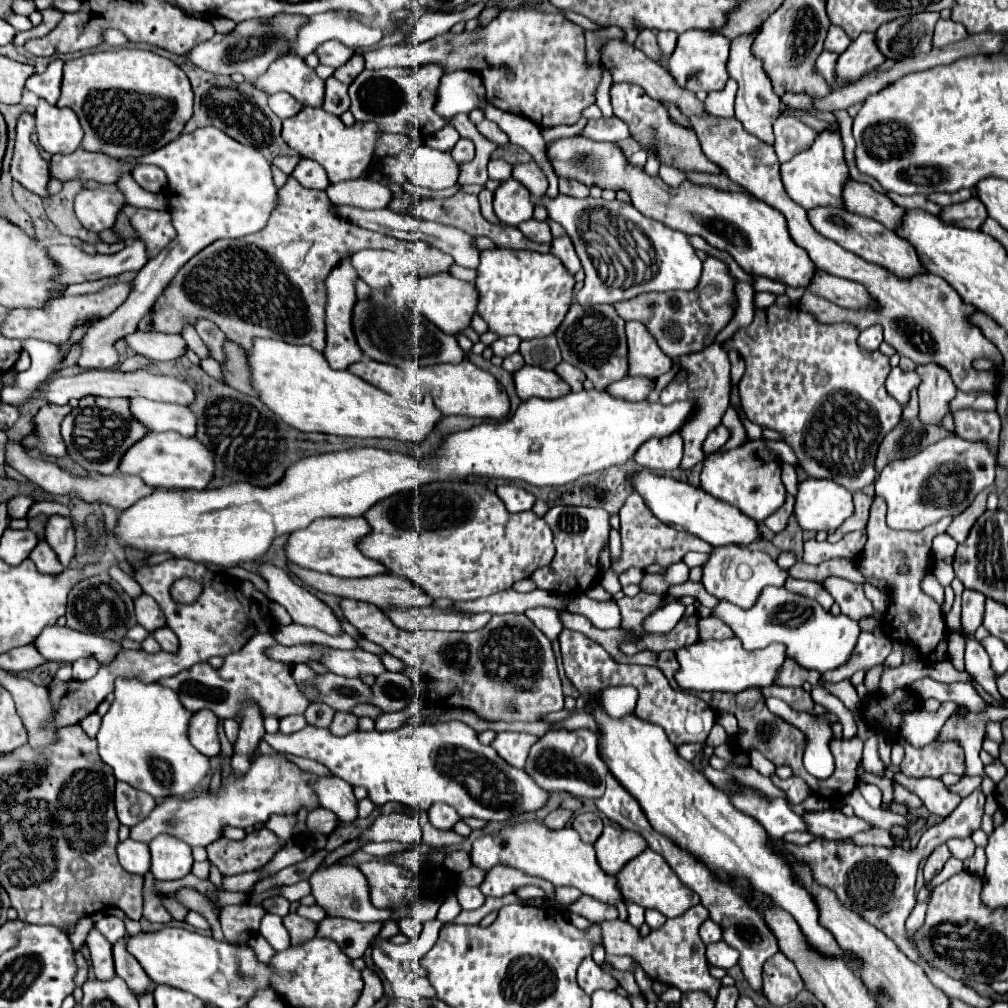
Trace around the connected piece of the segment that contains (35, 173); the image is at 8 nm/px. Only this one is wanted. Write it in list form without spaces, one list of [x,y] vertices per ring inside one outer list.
[[[23,114],[17,122],[17,142],[15,156],[11,162],[11,176],[29,192],[47,198],[47,184],[51,180],[49,164],[39,156],[37,146],[31,142],[31,132],[35,126],[35,118],[31,114]]]

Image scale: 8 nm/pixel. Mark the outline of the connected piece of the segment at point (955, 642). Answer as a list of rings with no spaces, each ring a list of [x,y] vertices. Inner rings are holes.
[[[951,632],[949,638],[947,638],[947,644],[949,644],[949,656],[951,656],[951,662],[957,670],[963,670],[963,652],[965,652],[965,638],[957,632]]]

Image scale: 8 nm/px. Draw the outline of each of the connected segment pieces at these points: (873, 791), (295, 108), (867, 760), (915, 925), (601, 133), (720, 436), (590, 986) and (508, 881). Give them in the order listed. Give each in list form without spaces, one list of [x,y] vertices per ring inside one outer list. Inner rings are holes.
[[[861,784],[859,790],[861,790],[861,796],[867,800],[869,806],[873,806],[873,808],[881,806],[881,790],[877,786],[873,786],[873,784]]]
[[[277,92],[277,94],[273,94],[273,96],[269,98],[269,108],[271,108],[281,120],[285,120],[285,118],[291,118],[291,116],[299,114],[299,110],[301,110],[303,106],[301,106],[291,94]]]
[[[871,736],[871,738],[865,742],[861,766],[863,766],[867,772],[873,772],[873,774],[883,774],[883,772],[885,772],[883,762],[881,762],[881,758],[879,758],[879,754],[877,754],[877,738],[875,738],[875,736]]]
[[[926,902],[916,904],[905,923],[906,929],[909,933],[914,933],[922,927],[926,915],[926,910]]]
[[[617,116],[613,118],[599,118],[599,120],[589,120],[589,124],[583,130],[583,136],[599,142],[619,142],[623,138],[629,138],[629,126],[619,120]]]
[[[717,426],[715,430],[709,432],[709,436],[703,442],[703,452],[709,456],[713,452],[717,452],[725,442],[729,440],[729,430],[725,426]]]
[[[587,958],[585,962],[581,962],[581,966],[577,970],[577,982],[585,990],[585,994],[593,994],[599,988],[603,988],[603,990],[615,990],[619,986],[619,982],[613,980],[611,974],[603,972],[593,962],[593,958]]]
[[[495,866],[489,870],[485,882],[481,884],[481,892],[485,896],[505,896],[509,892],[513,892],[515,888],[519,886],[525,886],[525,884],[535,884],[539,886],[541,890],[545,890],[545,896],[547,900],[551,902],[553,900],[553,884],[543,880],[543,878],[535,878],[535,876],[529,876],[521,870],[515,870],[515,868],[509,868],[509,866]]]

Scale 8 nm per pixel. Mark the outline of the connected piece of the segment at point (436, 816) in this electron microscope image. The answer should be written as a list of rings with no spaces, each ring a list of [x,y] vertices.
[[[433,804],[433,808],[427,814],[429,814],[431,824],[441,830],[451,830],[461,820],[457,810],[449,804]]]

